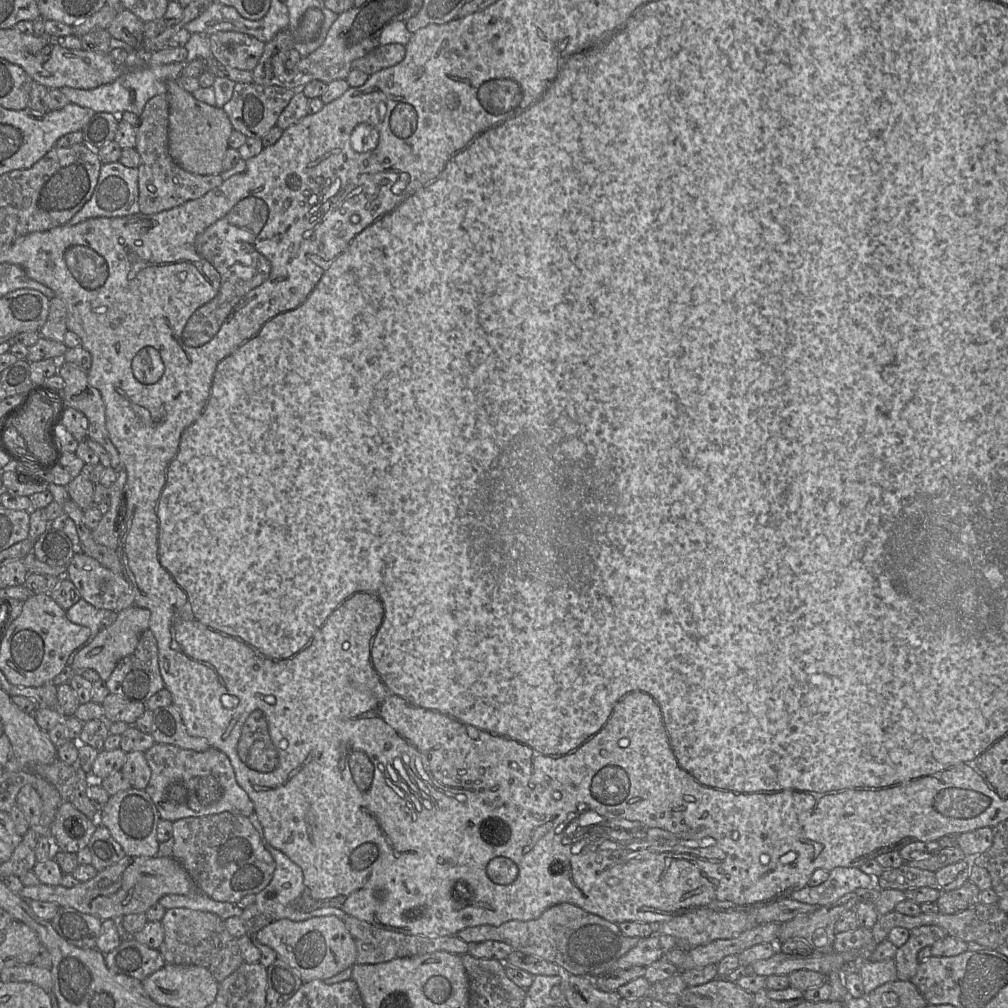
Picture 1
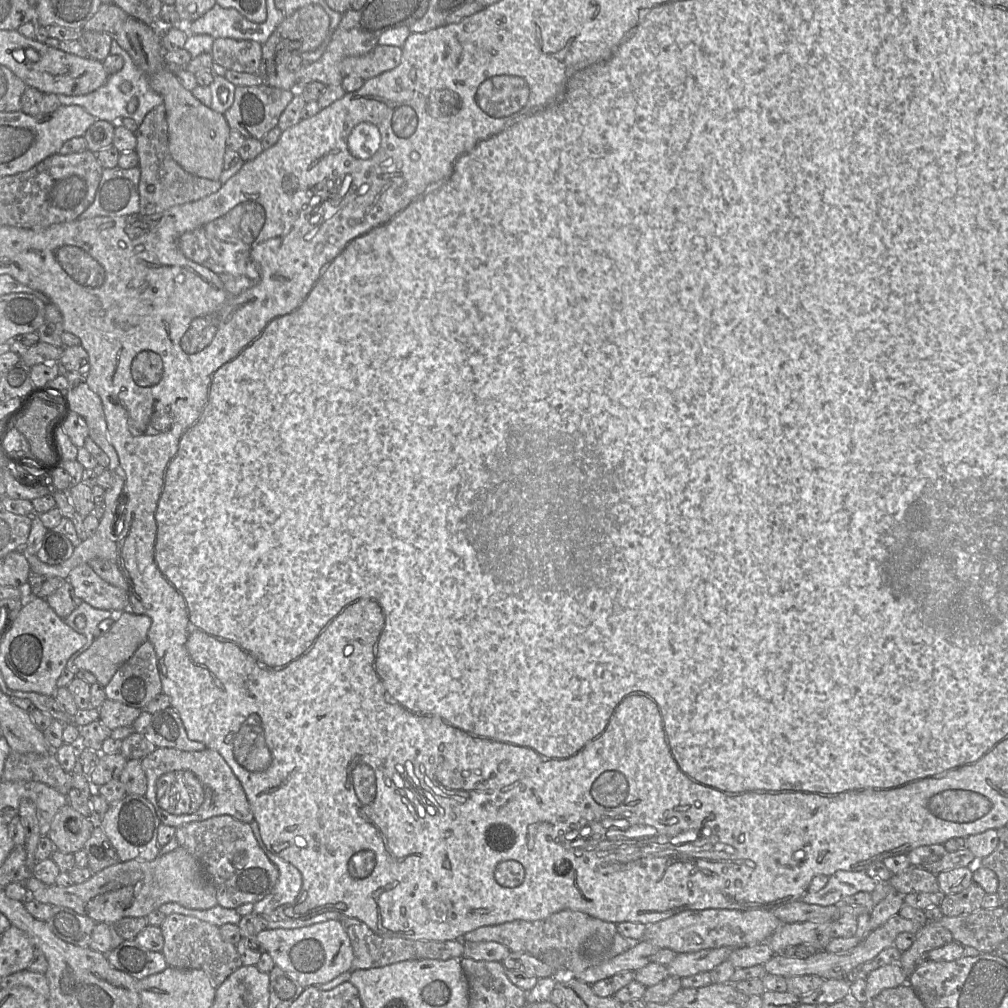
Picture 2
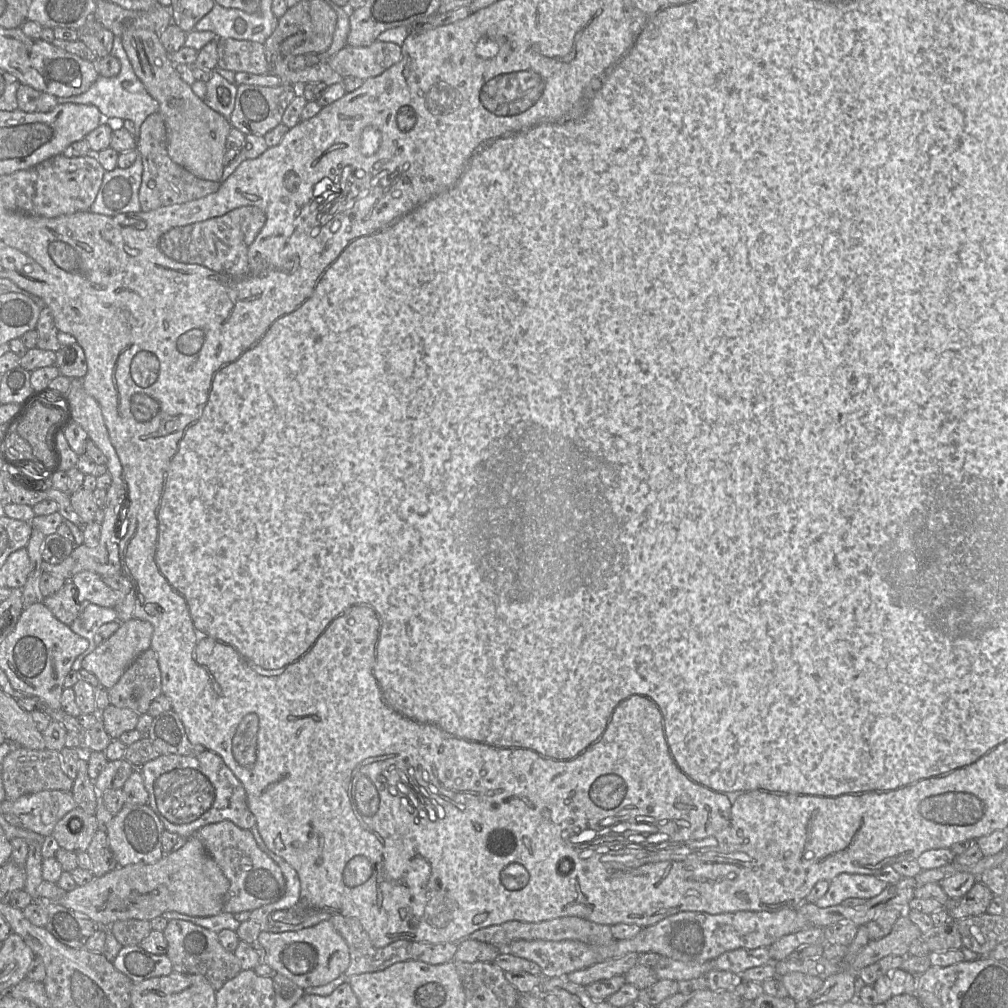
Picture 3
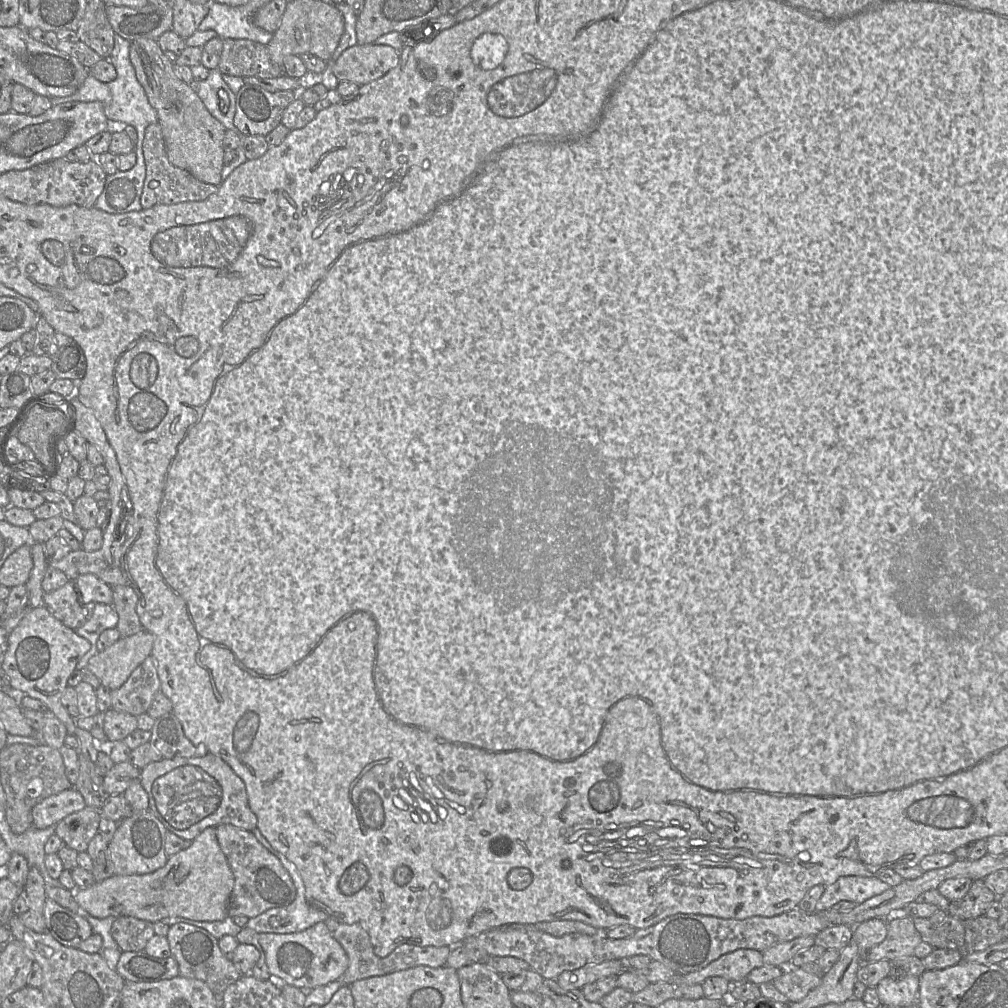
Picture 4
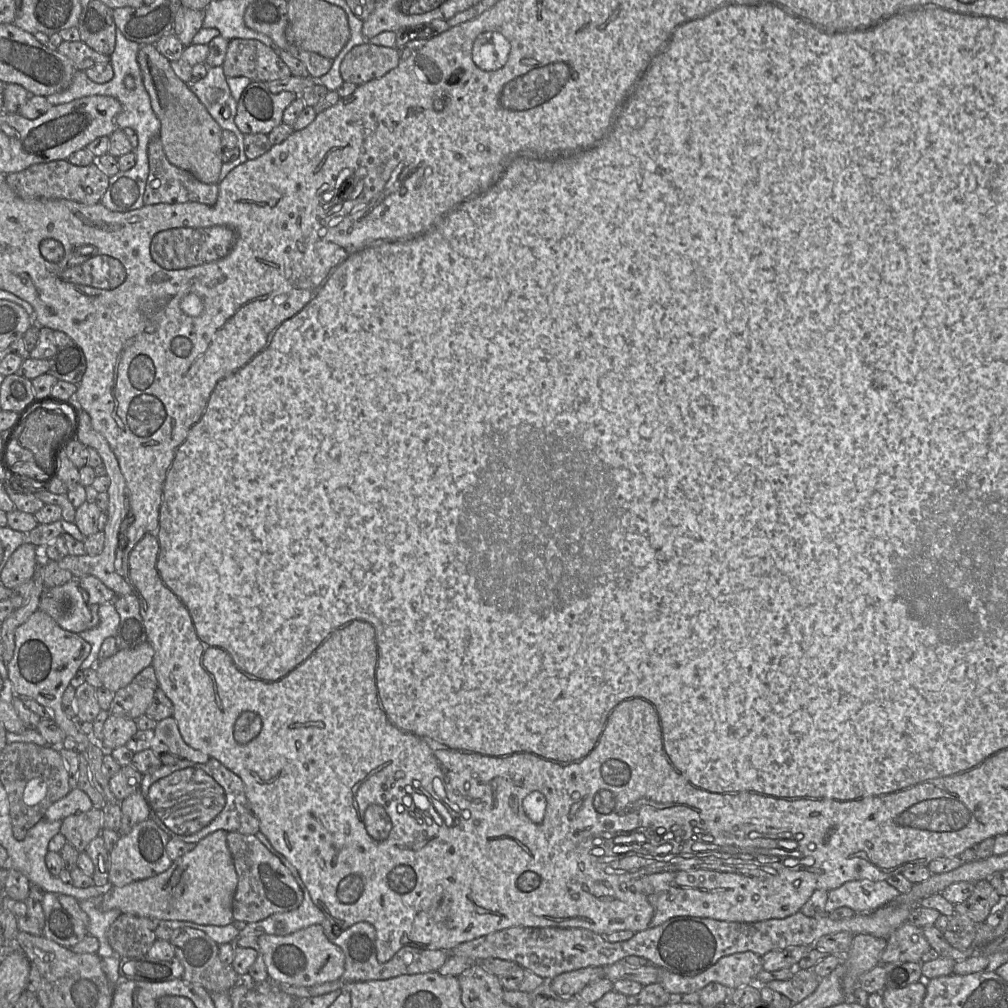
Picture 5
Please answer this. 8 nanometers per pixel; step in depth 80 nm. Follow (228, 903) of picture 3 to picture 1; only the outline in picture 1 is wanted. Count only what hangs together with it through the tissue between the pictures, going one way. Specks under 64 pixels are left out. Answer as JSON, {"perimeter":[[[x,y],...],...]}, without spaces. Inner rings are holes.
{"perimeter":[[[222,812],[181,818],[174,821],[172,827],[174,840],[172,857],[187,871],[198,890],[210,898],[237,904],[243,897],[261,892],[270,883],[276,863],[249,817]]]}

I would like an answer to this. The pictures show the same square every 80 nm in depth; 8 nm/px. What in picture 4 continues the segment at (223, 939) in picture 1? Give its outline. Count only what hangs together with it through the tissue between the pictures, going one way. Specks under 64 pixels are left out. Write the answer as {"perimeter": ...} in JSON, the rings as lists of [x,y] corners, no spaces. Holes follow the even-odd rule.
{"perimeter":[[[183,922],[176,923],[169,927],[166,938],[171,956],[178,963],[179,975],[205,982],[218,997],[242,975],[232,960],[223,955],[218,939],[203,928]]]}

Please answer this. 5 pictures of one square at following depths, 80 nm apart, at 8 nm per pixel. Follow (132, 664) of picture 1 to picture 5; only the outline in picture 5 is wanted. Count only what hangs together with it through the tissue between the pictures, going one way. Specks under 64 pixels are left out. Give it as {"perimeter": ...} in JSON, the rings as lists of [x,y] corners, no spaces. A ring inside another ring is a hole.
{"perimeter":[[[152,665],[144,668],[127,686],[115,692],[111,714],[137,719],[146,714],[155,692],[158,679]]]}

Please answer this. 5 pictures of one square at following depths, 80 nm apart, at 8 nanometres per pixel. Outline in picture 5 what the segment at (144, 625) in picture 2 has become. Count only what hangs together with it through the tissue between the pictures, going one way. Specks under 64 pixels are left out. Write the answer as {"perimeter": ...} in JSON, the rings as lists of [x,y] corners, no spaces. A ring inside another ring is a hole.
{"perimeter":[[[145,642],[133,649],[119,649],[114,655],[104,660],[98,660],[94,665],[103,686],[116,692],[127,686],[144,668],[152,665],[154,649],[149,642]]]}

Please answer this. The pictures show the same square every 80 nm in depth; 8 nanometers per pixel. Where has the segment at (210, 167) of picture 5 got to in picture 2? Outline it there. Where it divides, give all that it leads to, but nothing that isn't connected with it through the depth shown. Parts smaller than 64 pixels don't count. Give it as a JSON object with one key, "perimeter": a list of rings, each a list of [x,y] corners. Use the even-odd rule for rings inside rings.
{"perimeter":[[[128,17],[113,39],[149,78],[150,87],[163,98],[168,125],[168,149],[172,158],[188,173],[210,180],[219,180],[223,172],[226,140],[230,127],[223,114],[213,111],[185,89],[163,58],[161,36],[168,27],[149,26]]]}

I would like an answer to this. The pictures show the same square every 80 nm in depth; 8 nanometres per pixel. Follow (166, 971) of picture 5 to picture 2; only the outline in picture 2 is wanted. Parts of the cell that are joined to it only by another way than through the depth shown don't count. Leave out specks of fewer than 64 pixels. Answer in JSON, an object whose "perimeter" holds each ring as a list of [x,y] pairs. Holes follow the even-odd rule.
{"perimeter":[[[124,940],[119,946],[106,954],[109,963],[137,981],[156,973],[162,972],[168,965],[161,952],[153,952],[139,945],[136,940]]]}

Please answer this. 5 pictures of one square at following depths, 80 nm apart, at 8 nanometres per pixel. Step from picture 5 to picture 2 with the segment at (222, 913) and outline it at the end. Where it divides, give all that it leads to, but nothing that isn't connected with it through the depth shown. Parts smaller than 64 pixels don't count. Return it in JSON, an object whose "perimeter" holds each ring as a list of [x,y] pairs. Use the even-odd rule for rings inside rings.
{"perimeter":[[[183,847],[164,855],[158,855],[154,860],[129,860],[111,865],[83,883],[69,887],[49,886],[30,892],[30,897],[40,903],[52,906],[62,906],[74,910],[80,915],[90,917],[96,923],[113,924],[122,918],[146,917],[159,909],[162,904],[175,902],[189,909],[206,910],[218,905],[215,887],[205,877],[197,860]]]}

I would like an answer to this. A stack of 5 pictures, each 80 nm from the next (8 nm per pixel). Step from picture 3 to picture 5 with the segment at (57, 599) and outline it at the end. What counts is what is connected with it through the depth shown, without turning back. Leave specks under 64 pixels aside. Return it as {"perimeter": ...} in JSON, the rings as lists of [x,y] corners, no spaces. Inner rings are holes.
{"perimeter":[[[78,580],[52,588],[44,588],[39,609],[51,616],[63,629],[80,633],[94,628],[99,623],[98,604],[87,601],[87,593]]]}

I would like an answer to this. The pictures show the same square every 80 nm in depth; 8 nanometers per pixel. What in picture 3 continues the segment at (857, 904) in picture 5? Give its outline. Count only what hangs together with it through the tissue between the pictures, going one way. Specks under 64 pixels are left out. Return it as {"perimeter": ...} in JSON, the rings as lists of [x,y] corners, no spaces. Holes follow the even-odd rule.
{"perimeter":[[[850,873],[839,874],[829,882],[827,892],[815,902],[821,908],[841,904],[848,898],[871,899],[888,885],[874,875]]]}

